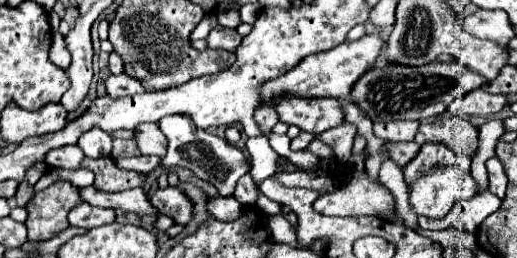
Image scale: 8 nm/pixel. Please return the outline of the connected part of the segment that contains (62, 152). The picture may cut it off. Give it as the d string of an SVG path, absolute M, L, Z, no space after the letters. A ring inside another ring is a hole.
M65 145L65 147L57 147L51 149L45 155L45 161L49 167L61 167L61 169L79 169L81 159L83 159L83 151L77 145Z

